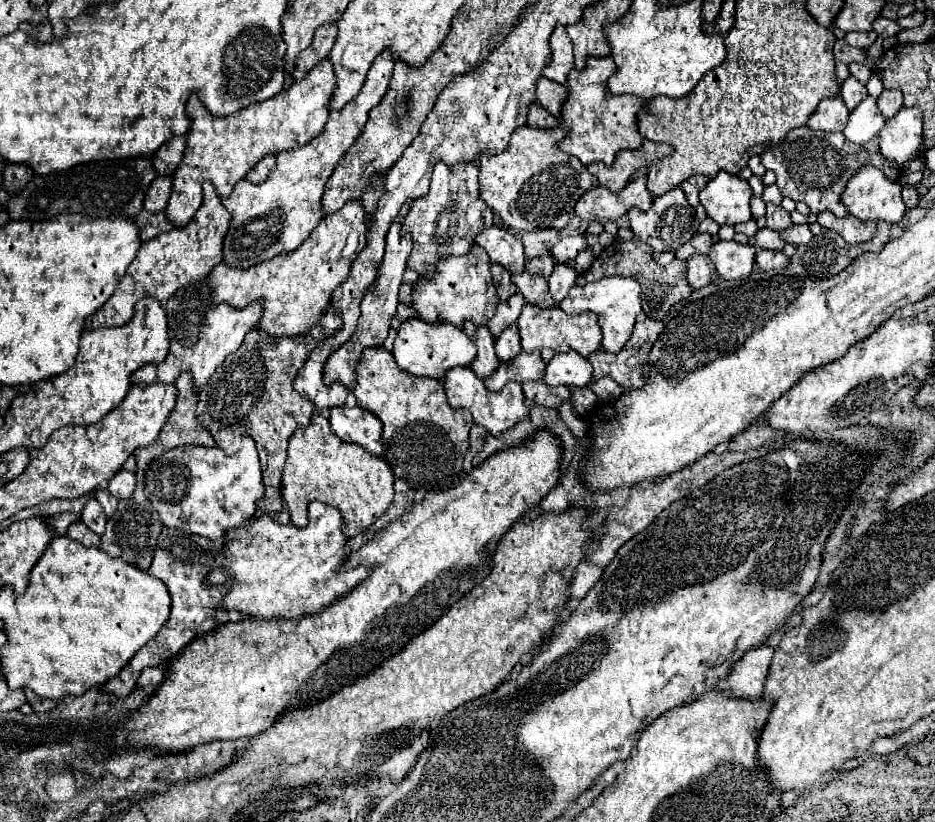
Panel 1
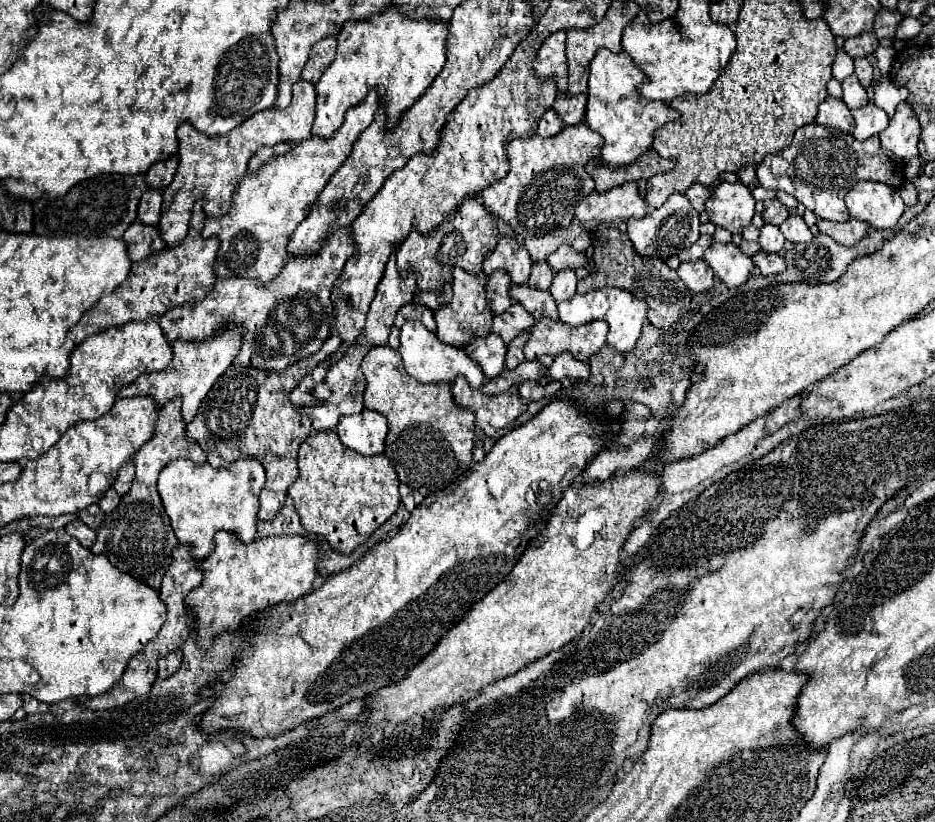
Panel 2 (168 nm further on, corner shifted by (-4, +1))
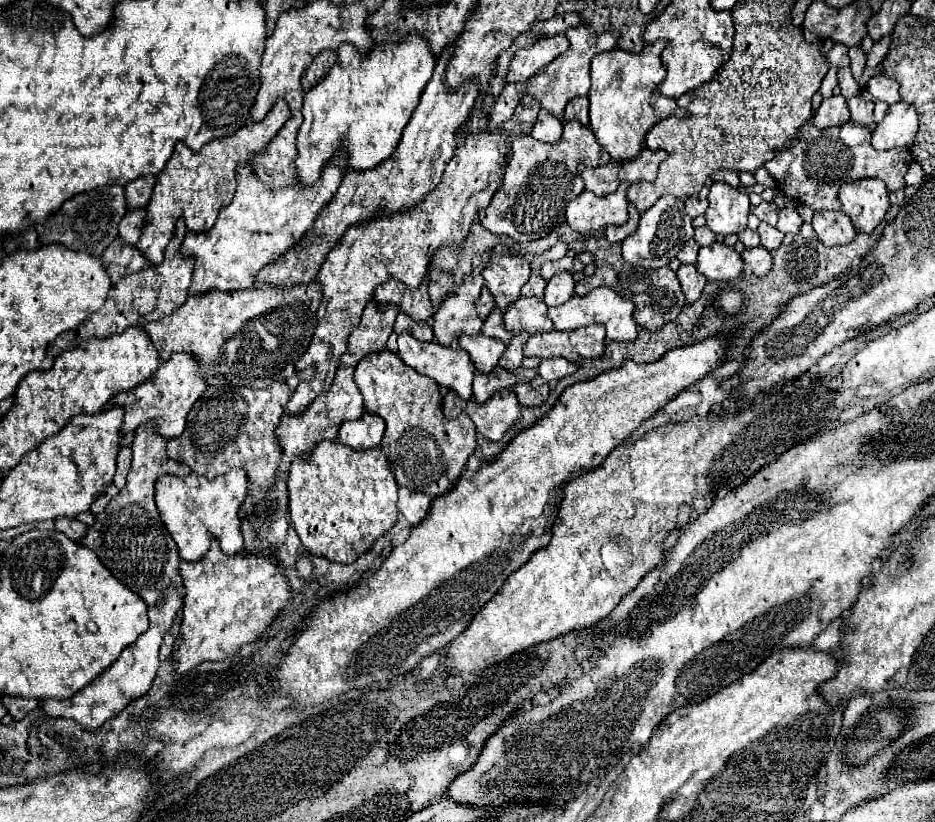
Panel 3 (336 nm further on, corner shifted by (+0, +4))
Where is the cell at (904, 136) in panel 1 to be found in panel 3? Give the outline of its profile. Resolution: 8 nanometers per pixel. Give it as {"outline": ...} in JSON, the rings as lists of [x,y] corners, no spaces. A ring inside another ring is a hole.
{"outline":[[[909,103],[889,105],[885,119],[873,131],[873,147],[895,149],[895,147],[911,147],[913,137],[917,133],[917,111]]]}

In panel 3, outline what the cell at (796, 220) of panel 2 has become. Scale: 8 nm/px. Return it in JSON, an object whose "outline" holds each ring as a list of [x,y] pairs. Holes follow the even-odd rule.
{"outline":[[[785,207],[779,211],[779,221],[777,221],[777,229],[781,233],[793,233],[797,235],[799,233],[799,227],[801,227],[803,219],[799,217],[799,213],[791,207]]]}

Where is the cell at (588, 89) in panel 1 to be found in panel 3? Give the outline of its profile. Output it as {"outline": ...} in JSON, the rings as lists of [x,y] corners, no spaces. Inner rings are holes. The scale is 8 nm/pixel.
{"outline":[[[655,41],[653,45],[643,47],[641,53],[629,53],[623,49],[599,53],[591,61],[591,91],[589,91],[589,117],[591,117],[591,131],[599,139],[601,147],[605,147],[611,155],[613,161],[623,161],[623,159],[633,159],[641,153],[643,141],[647,131],[661,119],[665,117],[687,117],[687,111],[681,109],[673,97],[665,97],[659,89],[659,83],[665,79],[665,67],[661,63],[661,51],[665,43]]]}

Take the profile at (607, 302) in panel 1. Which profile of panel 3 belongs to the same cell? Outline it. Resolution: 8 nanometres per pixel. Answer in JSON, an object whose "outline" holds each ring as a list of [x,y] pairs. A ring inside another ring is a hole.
{"outline":[[[595,287],[583,297],[573,297],[559,307],[549,307],[549,319],[557,331],[573,331],[577,327],[587,327],[593,323],[601,323],[607,329],[607,341],[635,341],[639,327],[633,319],[633,303],[629,299],[621,299],[607,287]]]}

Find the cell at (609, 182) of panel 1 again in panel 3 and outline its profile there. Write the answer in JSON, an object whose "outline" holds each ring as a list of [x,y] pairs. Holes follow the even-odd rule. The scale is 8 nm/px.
{"outline":[[[615,165],[605,167],[579,167],[579,175],[585,183],[587,191],[593,191],[595,195],[607,195],[613,193],[619,185],[619,169]]]}

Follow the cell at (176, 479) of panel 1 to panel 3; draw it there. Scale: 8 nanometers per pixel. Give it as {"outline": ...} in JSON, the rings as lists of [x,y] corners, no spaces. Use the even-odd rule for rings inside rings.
{"outline":[[[231,469],[225,475],[207,481],[201,475],[187,475],[187,477],[173,477],[163,475],[155,483],[155,505],[159,511],[165,529],[173,537],[179,549],[179,557],[183,561],[195,563],[205,557],[209,551],[209,541],[213,537],[219,539],[219,547],[223,553],[235,555],[243,549],[243,537],[239,531],[239,517],[237,511],[247,495],[247,475],[243,469]]]}

